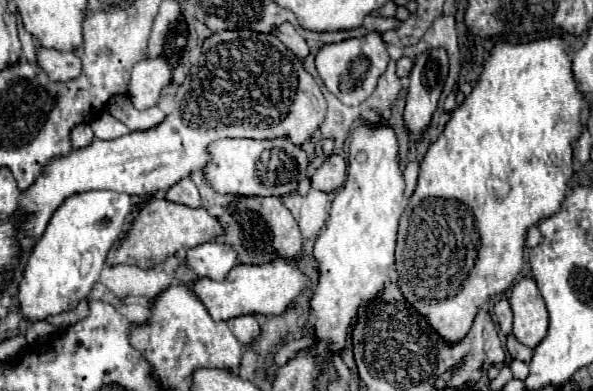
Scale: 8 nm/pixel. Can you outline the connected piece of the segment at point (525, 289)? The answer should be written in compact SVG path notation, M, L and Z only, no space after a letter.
M525 277L515 283L509 303L515 313L513 335L523 345L535 347L547 335L549 323L549 313L535 281L531 277Z

